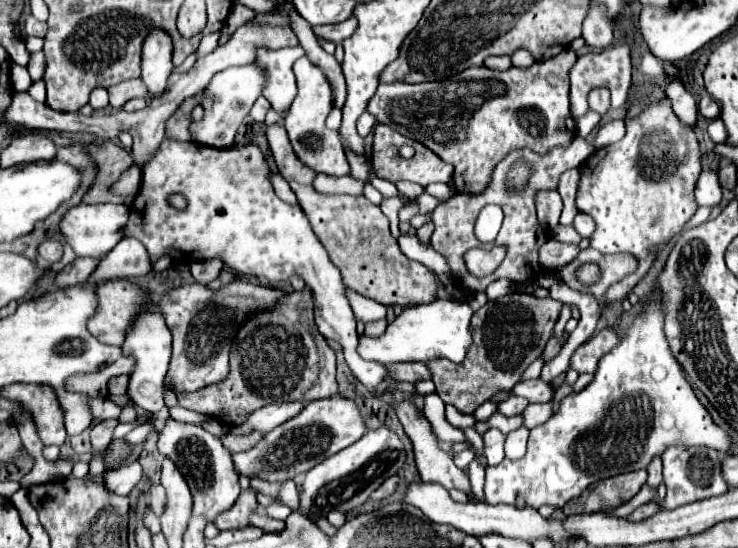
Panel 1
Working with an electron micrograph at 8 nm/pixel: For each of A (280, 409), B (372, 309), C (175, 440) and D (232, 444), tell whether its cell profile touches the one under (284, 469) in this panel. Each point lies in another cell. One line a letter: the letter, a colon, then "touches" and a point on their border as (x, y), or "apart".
A: touches (287, 420)
B: apart
C: touches (233, 464)
D: touches (250, 448)

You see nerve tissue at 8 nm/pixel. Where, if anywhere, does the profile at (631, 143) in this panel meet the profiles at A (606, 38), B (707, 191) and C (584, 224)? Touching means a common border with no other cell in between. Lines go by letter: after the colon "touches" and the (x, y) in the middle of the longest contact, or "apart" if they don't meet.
A: apart
B: touches (694, 189)
C: touches (588, 214)

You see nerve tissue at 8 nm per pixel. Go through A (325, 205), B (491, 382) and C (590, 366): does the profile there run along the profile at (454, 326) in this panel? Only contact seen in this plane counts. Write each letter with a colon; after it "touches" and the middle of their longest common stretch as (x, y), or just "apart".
A: touches (422, 304)
B: touches (467, 351)
C: apart

